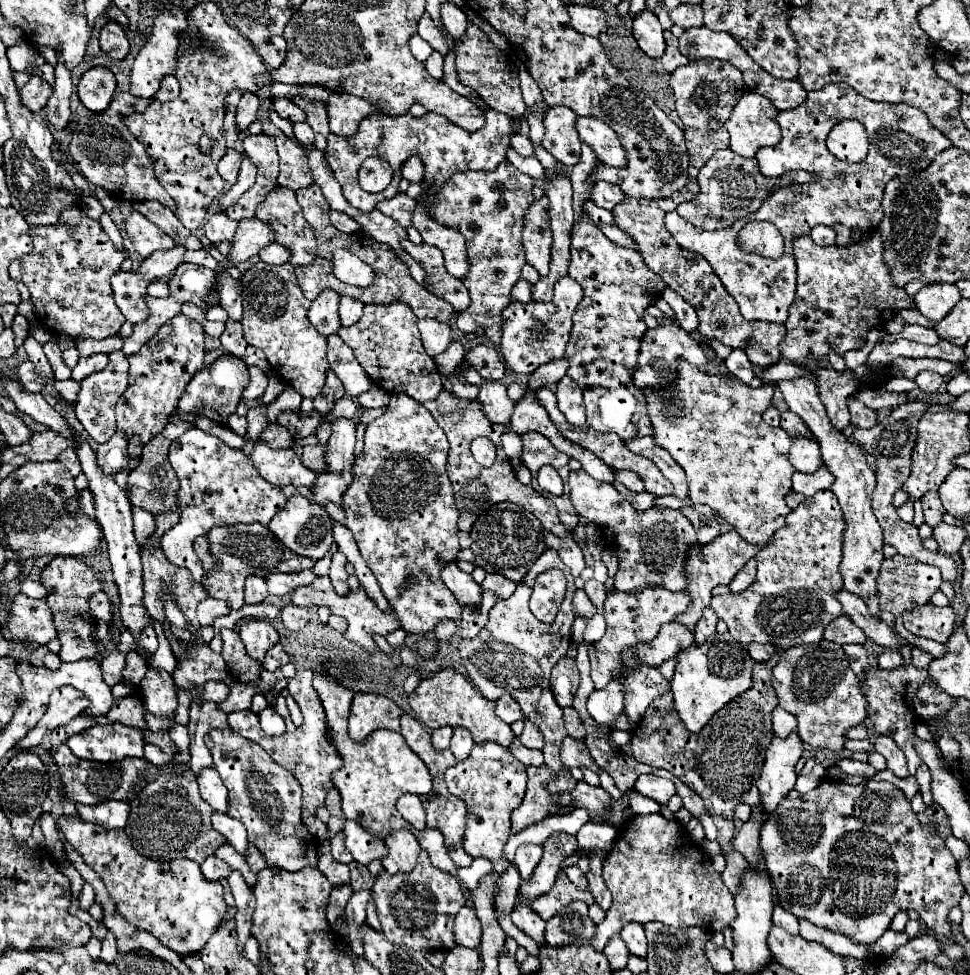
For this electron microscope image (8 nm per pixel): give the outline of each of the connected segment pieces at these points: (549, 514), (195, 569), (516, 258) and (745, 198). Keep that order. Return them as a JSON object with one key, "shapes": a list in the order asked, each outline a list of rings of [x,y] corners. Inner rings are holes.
{"shapes":[[[[443,390],[439,394],[439,398],[435,400],[435,406],[433,402],[425,402],[423,404],[437,420],[437,424],[445,430],[445,436],[449,440],[449,458],[447,458],[447,470],[449,470],[449,480],[453,484],[453,490],[455,490],[455,504],[457,504],[457,510],[459,510],[459,530],[463,532],[469,532],[475,518],[491,504],[497,504],[497,502],[503,502],[503,500],[509,500],[513,504],[519,504],[523,506],[525,510],[529,510],[531,514],[535,514],[541,522],[541,526],[557,536],[565,536],[567,530],[563,528],[563,524],[559,522],[559,516],[557,516],[557,508],[555,504],[545,498],[541,492],[533,490],[531,486],[525,486],[521,484],[515,474],[513,474],[513,468],[511,468],[511,462],[509,458],[505,456],[503,448],[501,448],[501,434],[510,429],[510,423],[508,425],[493,425],[489,422],[489,418],[483,414],[483,406],[479,402],[471,402],[471,400],[461,400],[461,398],[453,398],[447,390]],[[477,436],[487,436],[487,438],[493,440],[493,444],[497,446],[497,460],[491,468],[483,468],[475,462],[469,446],[471,442],[477,438]]],[[[199,428],[187,430],[173,442],[173,446],[169,446],[169,462],[181,482],[179,502],[183,514],[179,524],[161,538],[161,546],[167,560],[175,566],[189,568],[197,582],[204,575],[202,563],[193,549],[193,540],[197,536],[207,534],[213,526],[231,526],[237,522],[267,524],[287,502],[287,496],[281,494],[279,486],[261,478],[253,462],[241,450],[229,448],[217,436]]],[[[505,160],[493,172],[453,174],[441,188],[439,202],[431,208],[437,222],[457,228],[467,240],[471,270],[463,284],[471,294],[471,306],[457,318],[457,328],[463,334],[473,334],[477,326],[483,326],[485,336],[495,344],[499,342],[501,312],[509,304],[511,288],[521,278],[521,268],[527,262],[523,250],[523,214],[535,202],[531,188],[531,178]]],[[[717,150],[707,164],[699,170],[697,182],[701,186],[701,192],[697,194],[695,200],[683,202],[677,206],[679,216],[683,216],[687,222],[693,226],[699,226],[703,230],[719,230],[731,226],[737,218],[743,218],[747,214],[753,214],[759,210],[763,200],[775,192],[775,188],[785,188],[789,184],[795,184],[799,178],[793,174],[785,174],[779,178],[765,178],[759,168],[755,158],[743,158],[733,154],[733,150]]]]}

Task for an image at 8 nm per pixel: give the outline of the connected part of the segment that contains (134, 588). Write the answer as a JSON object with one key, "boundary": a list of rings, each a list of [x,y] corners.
{"boundary":[[[79,436],[79,446],[77,446],[77,456],[81,462],[83,472],[89,478],[89,490],[95,496],[95,518],[105,534],[105,542],[109,548],[109,560],[113,564],[113,580],[119,586],[121,594],[121,618],[125,628],[133,634],[135,644],[139,638],[139,632],[151,624],[151,618],[143,606],[143,582],[141,582],[141,558],[139,558],[139,544],[135,542],[133,534],[133,518],[131,518],[131,504],[125,496],[125,490],[115,484],[115,480],[107,474],[103,474],[95,462],[95,452],[87,444],[85,438]]]}

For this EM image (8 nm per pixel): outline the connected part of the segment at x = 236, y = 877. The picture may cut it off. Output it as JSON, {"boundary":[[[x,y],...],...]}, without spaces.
{"boundary":[[[233,870],[229,876],[229,886],[231,892],[235,896],[235,904],[237,904],[237,934],[239,934],[239,948],[243,948],[247,936],[251,934],[251,914],[255,912],[255,894],[253,888],[249,888],[241,876],[239,870]]]}

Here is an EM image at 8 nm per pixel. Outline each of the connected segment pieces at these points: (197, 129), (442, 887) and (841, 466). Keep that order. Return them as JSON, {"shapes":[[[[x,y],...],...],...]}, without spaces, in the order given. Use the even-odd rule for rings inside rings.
{"shapes":[[[[203,2],[187,14],[187,30],[179,34],[181,48],[175,68],[175,78],[181,84],[181,92],[171,102],[151,98],[151,104],[143,114],[131,114],[125,118],[125,126],[141,140],[153,158],[155,174],[175,200],[175,216],[189,230],[195,230],[213,200],[223,192],[225,180],[217,172],[217,162],[225,154],[223,116],[225,96],[233,90],[259,90],[255,76],[267,74],[263,58],[255,52],[247,38],[243,38],[233,26],[229,26],[221,10],[213,2]],[[215,48],[221,48],[225,56],[217,56]],[[211,134],[215,146],[211,154],[199,154],[199,138]]],[[[425,850],[419,854],[419,862],[413,872],[377,874],[373,886],[373,900],[381,920],[381,932],[387,938],[387,942],[407,946],[419,952],[433,952],[433,950],[445,952],[457,946],[453,924],[455,924],[455,914],[459,912],[461,906],[465,906],[465,896],[457,878],[435,868]]],[[[805,378],[791,382],[791,386],[789,386],[789,382],[779,382],[779,388],[785,390],[783,392],[785,402],[789,404],[791,412],[801,416],[803,422],[813,432],[815,440],[821,446],[825,466],[835,476],[835,482],[833,482],[831,490],[833,490],[833,494],[837,496],[837,500],[841,504],[845,524],[847,524],[847,528],[843,532],[843,560],[841,560],[841,566],[839,566],[839,572],[841,572],[843,582],[845,582],[845,590],[861,596],[865,600],[865,604],[869,606],[869,612],[873,616],[879,616],[875,580],[877,580],[877,574],[879,574],[879,566],[883,562],[883,552],[881,552],[883,534],[881,534],[881,526],[879,526],[875,514],[871,512],[871,494],[873,494],[873,488],[875,488],[875,472],[867,464],[867,458],[865,458],[861,446],[847,440],[847,436],[831,424],[831,420],[827,418],[825,404],[821,402],[816,385],[813,382],[805,380]]]]}

